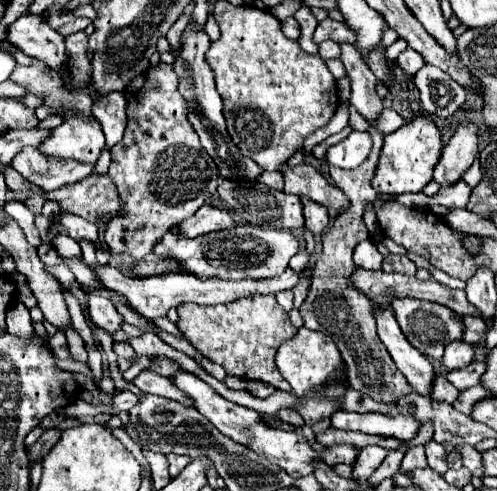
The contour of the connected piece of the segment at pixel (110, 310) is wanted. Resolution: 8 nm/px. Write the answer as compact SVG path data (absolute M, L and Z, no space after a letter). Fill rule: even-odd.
M88 291L88 313L90 313L92 321L94 321L98 327L106 329L108 333L114 333L116 329L120 329L122 315L116 311L116 307L112 305L110 299Z

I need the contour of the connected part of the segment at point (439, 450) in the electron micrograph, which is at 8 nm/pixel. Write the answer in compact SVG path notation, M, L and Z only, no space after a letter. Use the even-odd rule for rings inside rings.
M430 439L430 441L424 445L424 449L426 449L428 465L430 465L436 473L444 475L444 473L448 471L448 463L446 463L446 447L444 447L442 443Z

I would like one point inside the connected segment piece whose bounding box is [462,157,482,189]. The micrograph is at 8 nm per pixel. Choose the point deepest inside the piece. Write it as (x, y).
(473, 175)

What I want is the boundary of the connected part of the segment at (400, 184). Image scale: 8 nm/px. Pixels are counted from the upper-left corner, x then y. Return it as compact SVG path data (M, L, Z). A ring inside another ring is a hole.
M426 117L412 119L398 131L384 137L384 147L372 179L372 187L378 193L390 193L390 195L422 191L422 187L428 181L432 181L432 169L440 157L440 149L442 149L442 139L436 125Z

